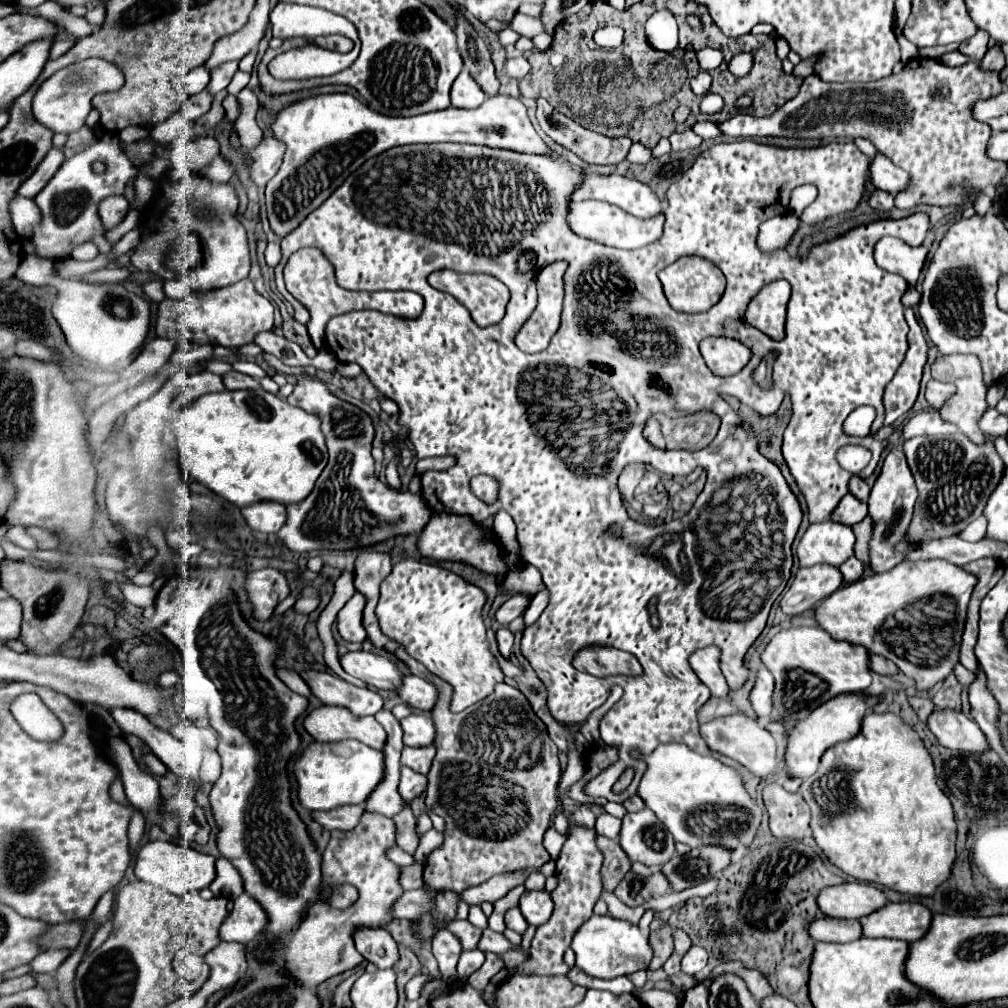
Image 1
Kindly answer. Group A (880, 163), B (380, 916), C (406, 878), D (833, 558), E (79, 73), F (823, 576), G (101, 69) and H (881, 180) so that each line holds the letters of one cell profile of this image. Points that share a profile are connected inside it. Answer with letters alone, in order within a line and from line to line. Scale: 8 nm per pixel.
A H
B
C
D
E G
F

